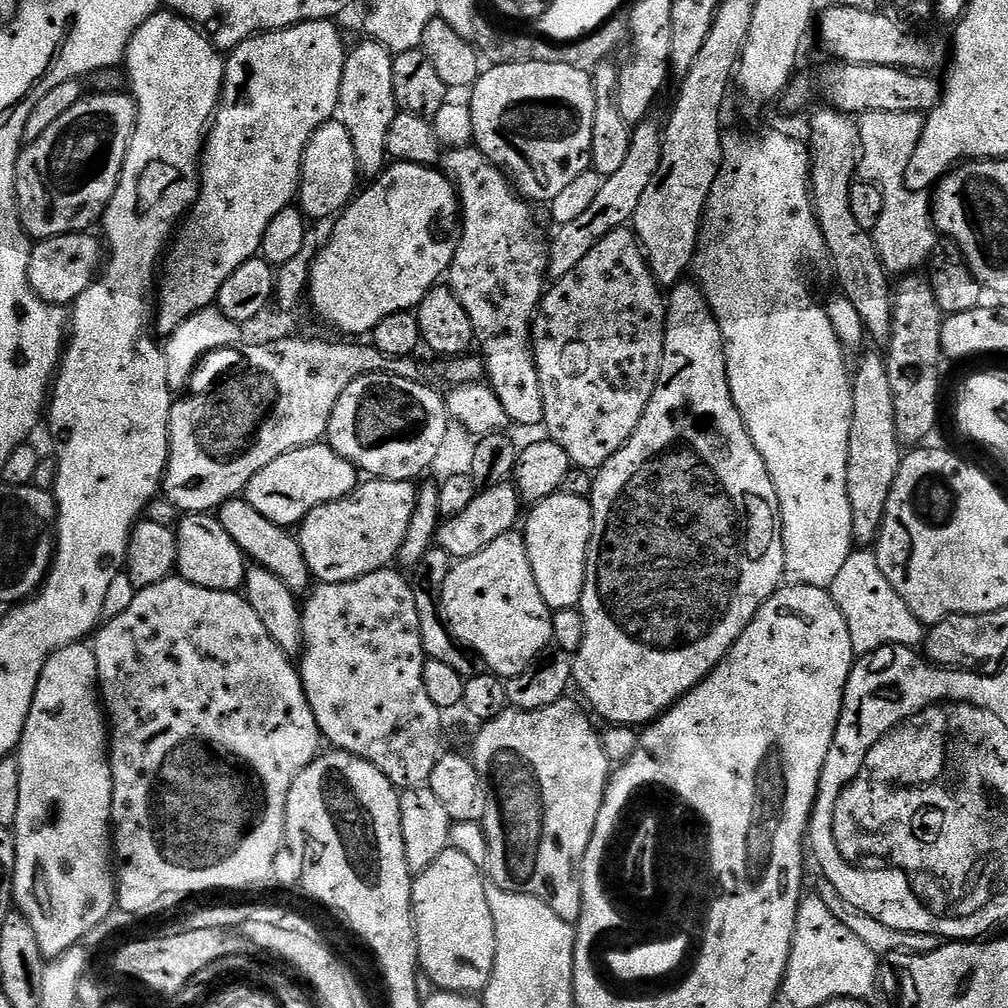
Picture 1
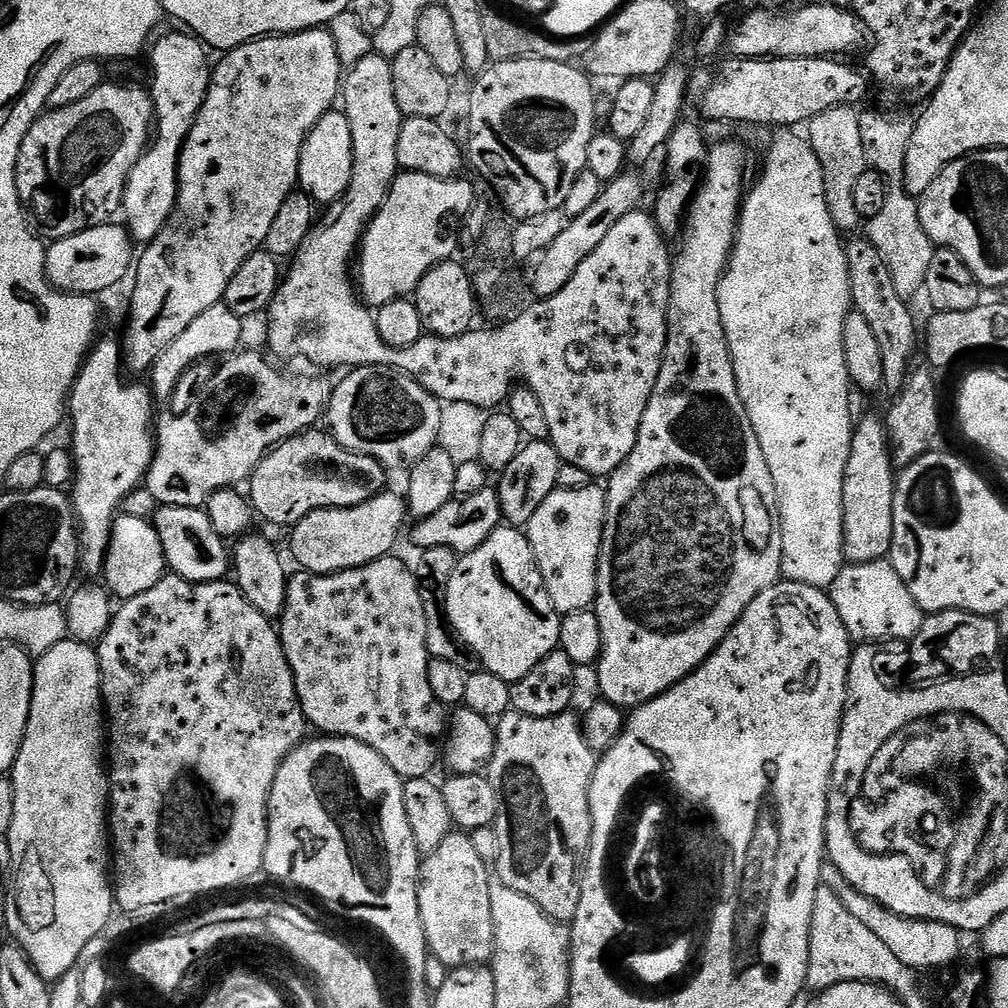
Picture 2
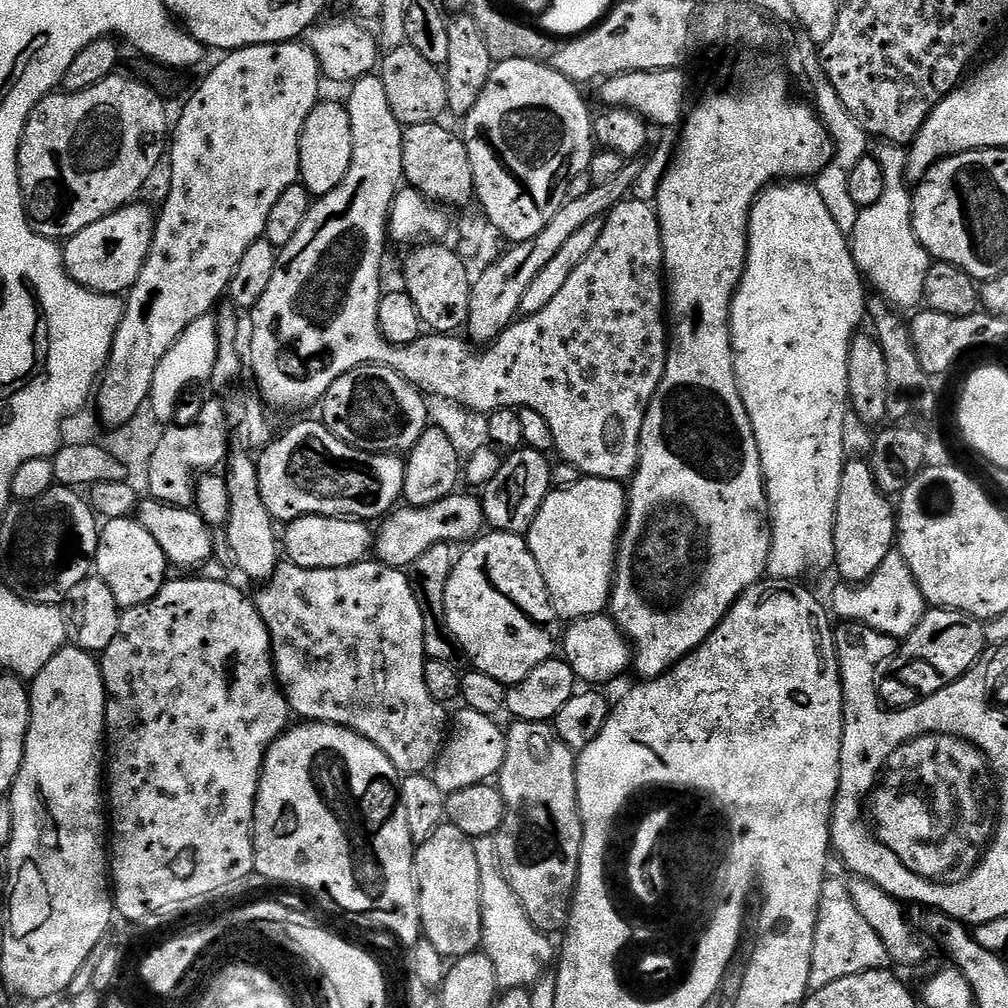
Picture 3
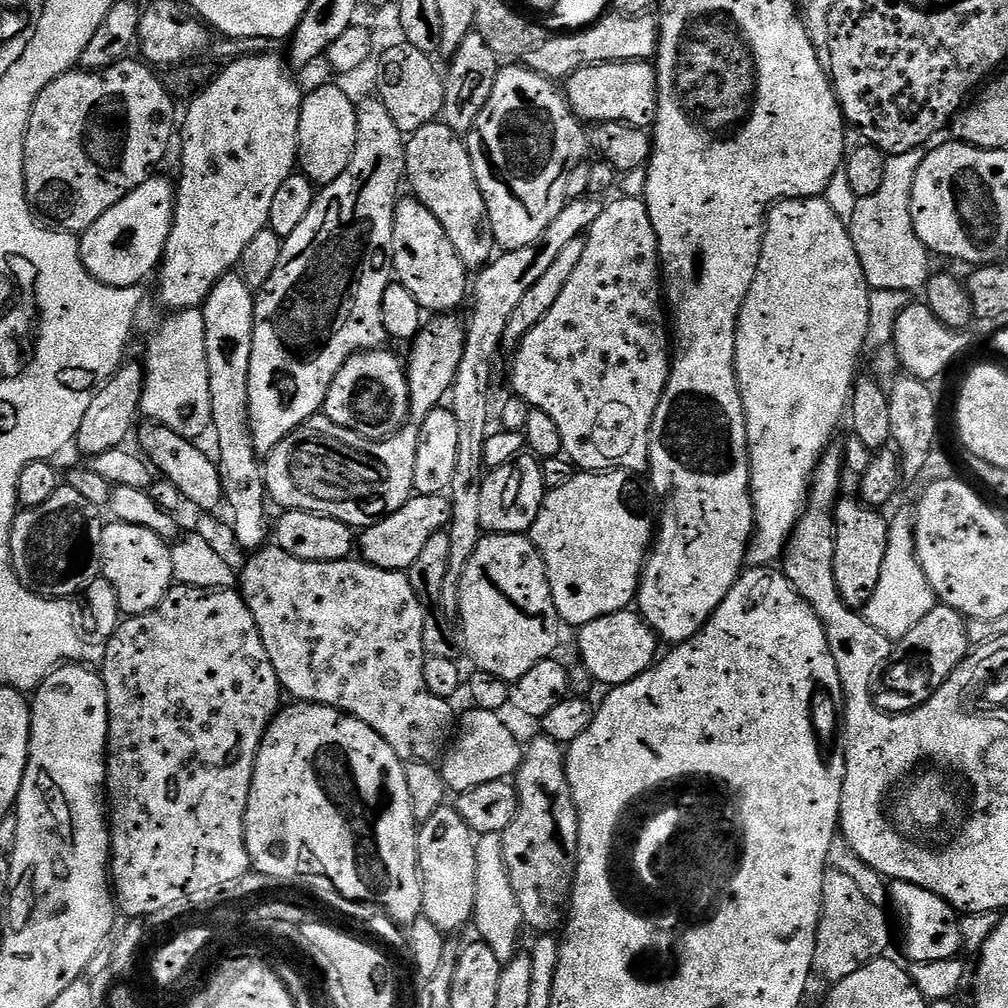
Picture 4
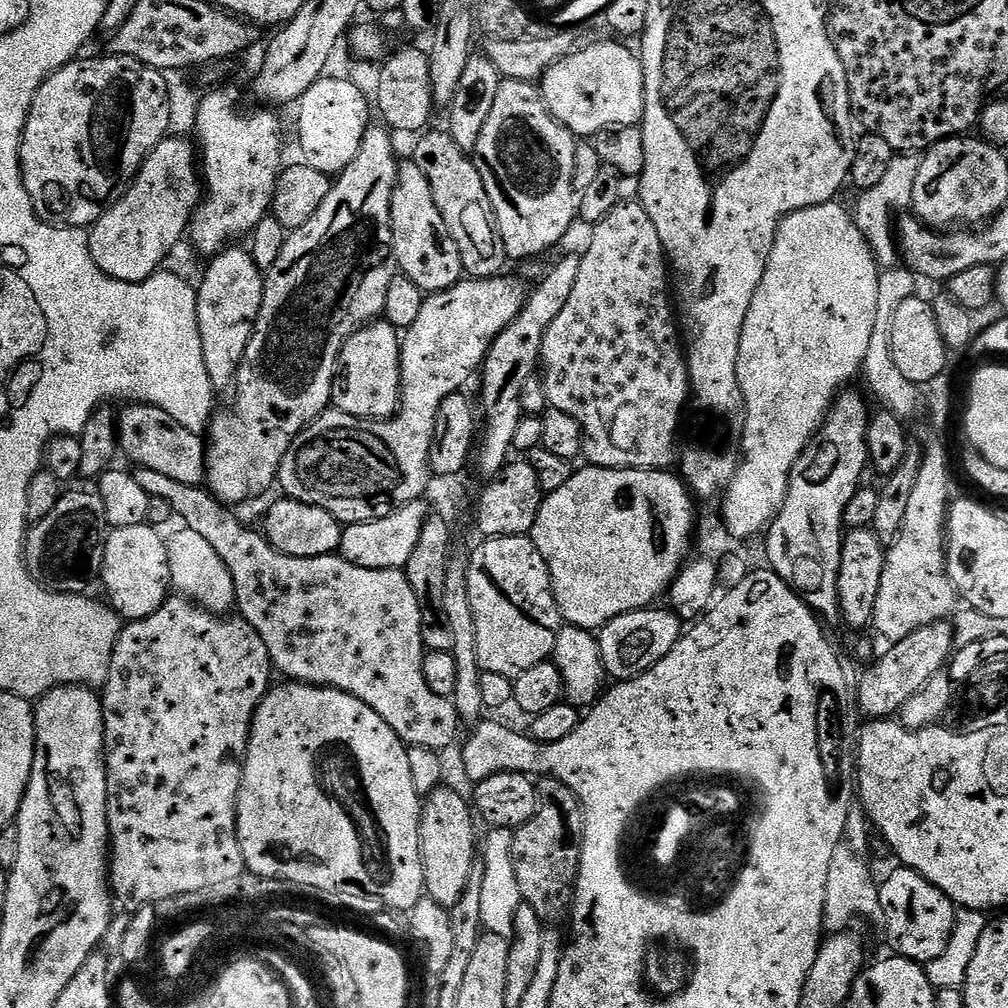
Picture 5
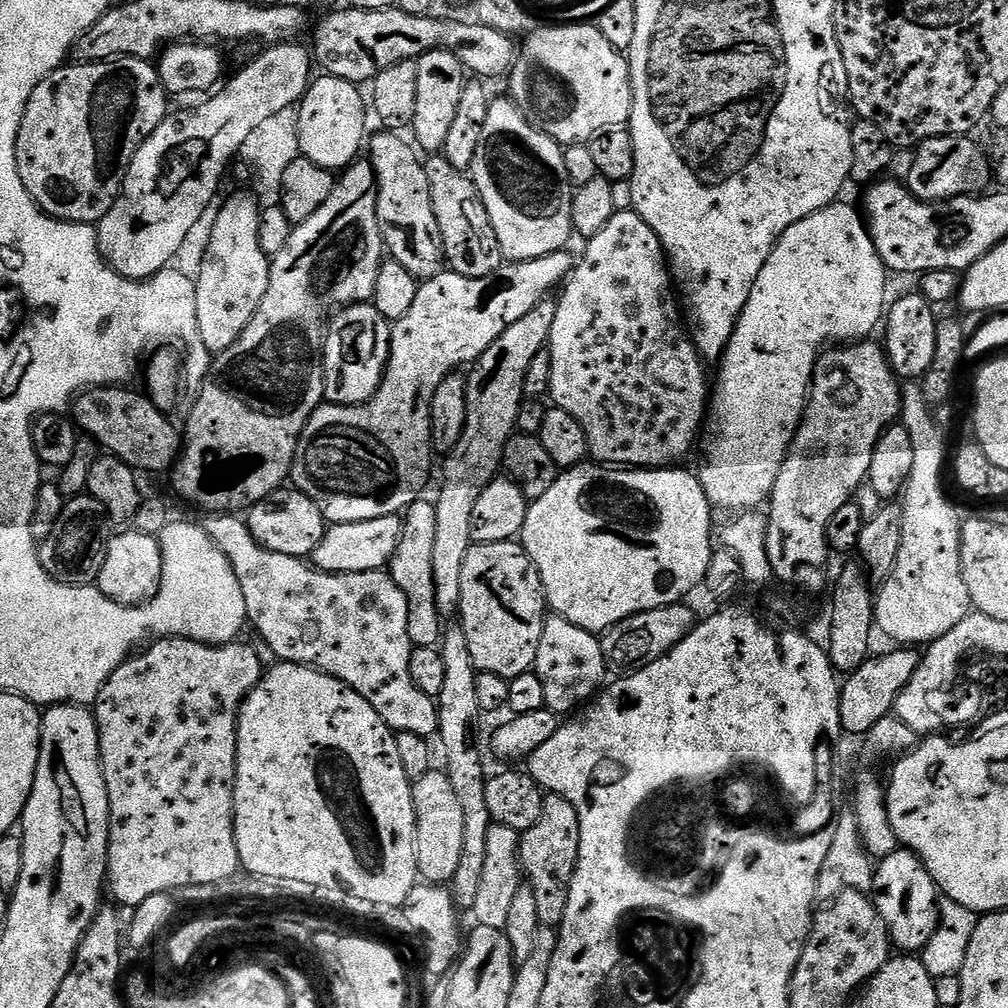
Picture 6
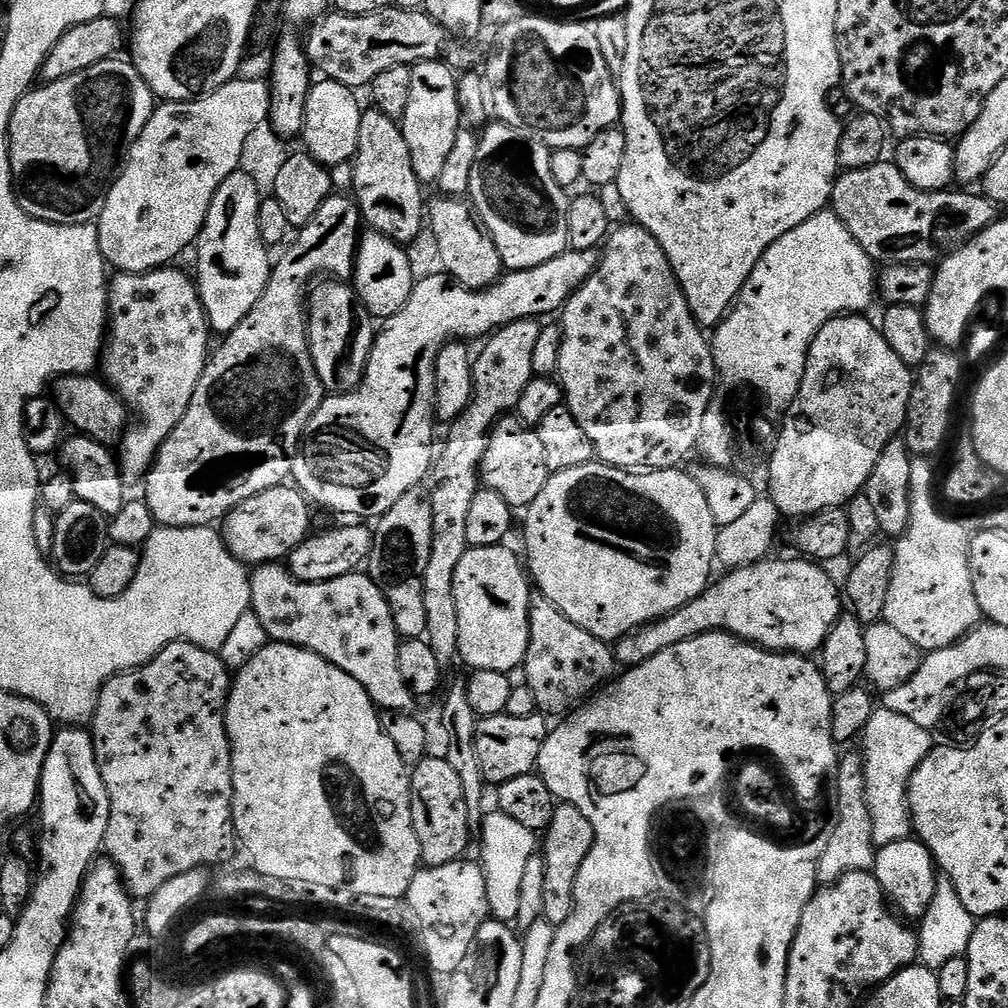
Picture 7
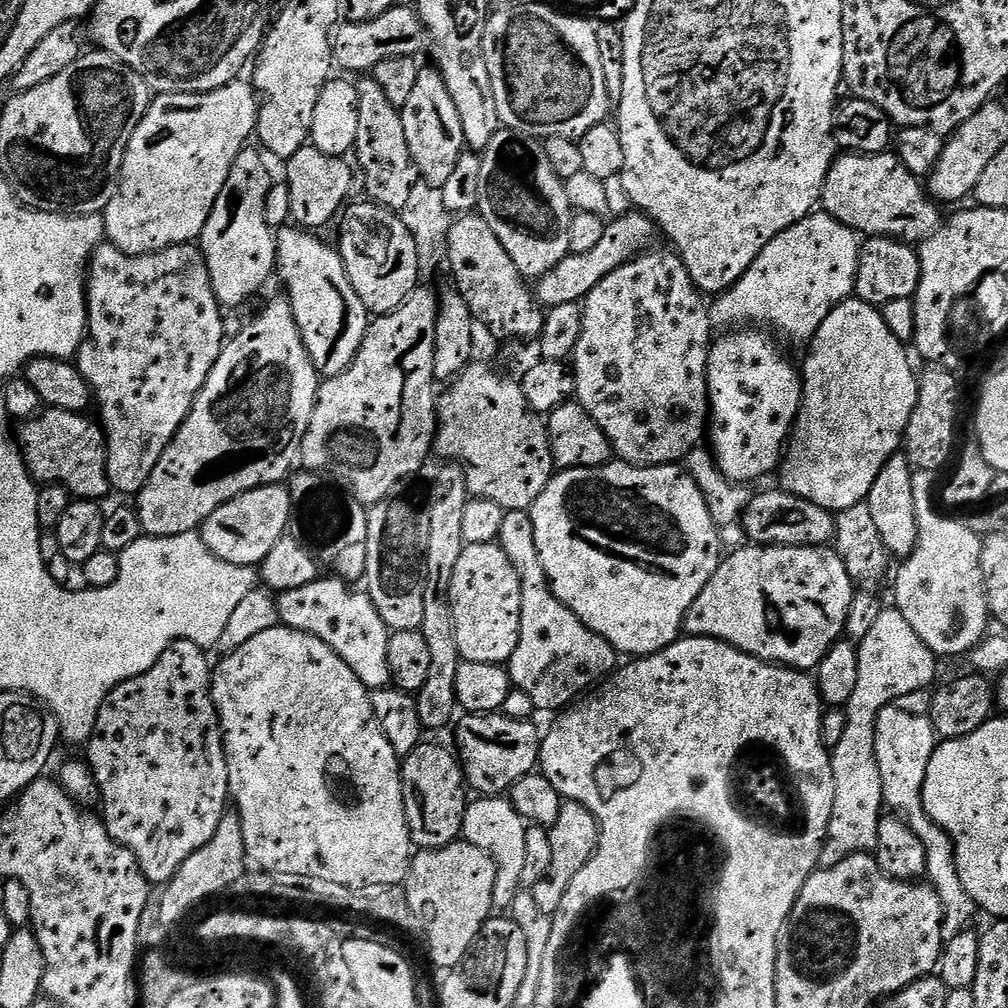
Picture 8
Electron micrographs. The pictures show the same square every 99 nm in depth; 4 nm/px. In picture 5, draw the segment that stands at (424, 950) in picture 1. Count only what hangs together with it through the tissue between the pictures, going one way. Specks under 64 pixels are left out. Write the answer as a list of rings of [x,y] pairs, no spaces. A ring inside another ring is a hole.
[[[441,786],[423,801],[420,810],[420,857],[424,867],[424,891],[427,899],[450,909],[461,898],[470,876],[471,866],[478,862],[478,836],[472,825],[474,812],[469,801],[452,788]]]

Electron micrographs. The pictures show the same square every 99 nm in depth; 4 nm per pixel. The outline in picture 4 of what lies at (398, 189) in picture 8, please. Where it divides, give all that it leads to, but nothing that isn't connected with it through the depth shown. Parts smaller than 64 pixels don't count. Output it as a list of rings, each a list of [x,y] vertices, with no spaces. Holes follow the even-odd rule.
[[[415,198],[401,199],[396,205],[394,218],[394,258],[392,267],[395,279],[420,303],[421,309],[428,314],[448,314],[464,300],[464,295],[470,292],[470,272],[464,267],[458,250],[454,250],[454,242],[446,238],[446,230],[442,230],[442,222],[434,218],[434,214],[422,201]]]

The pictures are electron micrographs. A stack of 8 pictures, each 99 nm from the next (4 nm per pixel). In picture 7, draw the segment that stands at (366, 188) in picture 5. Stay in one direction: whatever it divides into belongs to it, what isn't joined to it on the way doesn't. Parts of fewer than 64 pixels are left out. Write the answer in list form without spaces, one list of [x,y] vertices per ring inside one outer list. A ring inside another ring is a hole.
[[[333,194],[329,196],[326,202],[322,202],[318,214],[314,214],[314,218],[310,218],[308,225],[299,229],[297,236],[300,237],[296,241],[293,239],[283,249],[285,252],[281,254],[280,261],[277,259],[273,263],[272,273],[266,282],[266,290],[262,290],[262,298],[258,298],[258,306],[254,306],[254,310],[250,310],[250,314],[246,314],[246,318],[242,318],[242,322],[238,322],[238,326],[233,332],[227,333],[223,337],[224,345],[217,352],[215,349],[211,353],[202,378],[198,382],[198,390],[194,390],[194,398],[190,398],[190,406],[186,410],[186,414],[182,414],[182,422],[178,422],[178,426],[172,431],[170,438],[166,438],[166,442],[160,447],[160,453],[156,456],[155,464],[148,472],[146,483],[143,485],[143,488],[145,487],[143,499],[148,505],[148,513],[157,525],[165,528],[207,528],[223,521],[228,513],[232,512],[242,502],[246,502],[246,498],[254,498],[254,494],[262,494],[262,490],[281,487],[291,477],[292,459],[300,451],[300,441],[306,426],[326,395],[316,373],[308,345],[308,309],[310,307],[310,289],[314,284],[312,276],[320,276],[323,272],[332,272],[328,274],[341,282],[347,281],[356,271],[356,248],[360,245],[361,235],[362,217],[355,199],[351,195]]]

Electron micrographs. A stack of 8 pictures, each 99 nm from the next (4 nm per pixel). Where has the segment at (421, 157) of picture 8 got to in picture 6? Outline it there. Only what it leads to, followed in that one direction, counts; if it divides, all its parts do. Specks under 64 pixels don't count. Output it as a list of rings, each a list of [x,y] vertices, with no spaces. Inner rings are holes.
[[[444,48],[423,52],[416,60],[418,66],[418,94],[415,96],[414,122],[411,135],[416,135],[415,143],[424,154],[436,154],[441,151],[454,123],[454,114],[458,111],[458,102],[466,83],[466,69],[452,52]]]

